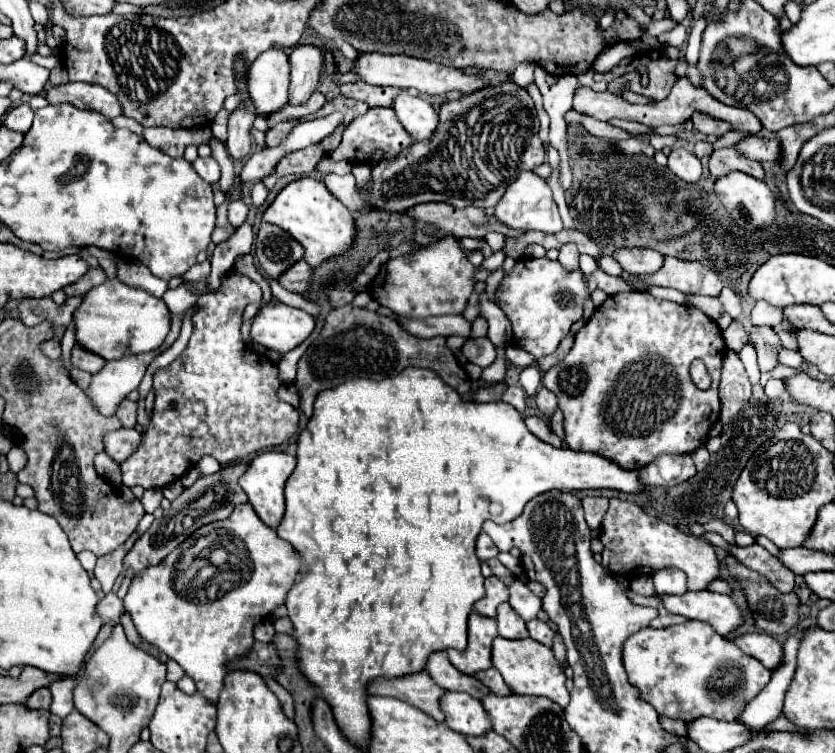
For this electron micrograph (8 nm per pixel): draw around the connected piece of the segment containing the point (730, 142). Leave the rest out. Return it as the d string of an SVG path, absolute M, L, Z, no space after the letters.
M730 131L723 137L712 140L711 145L714 150L734 146L743 139L743 134L744 132Z

